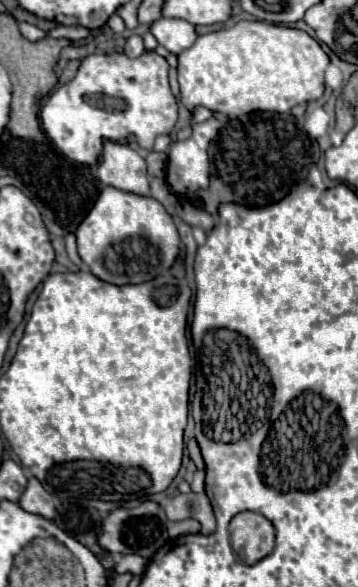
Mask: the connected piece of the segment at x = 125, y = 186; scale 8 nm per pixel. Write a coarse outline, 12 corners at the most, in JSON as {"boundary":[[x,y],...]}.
{"boundary":[[105,142],[105,186],[149,196],[147,164],[127,144]]}

